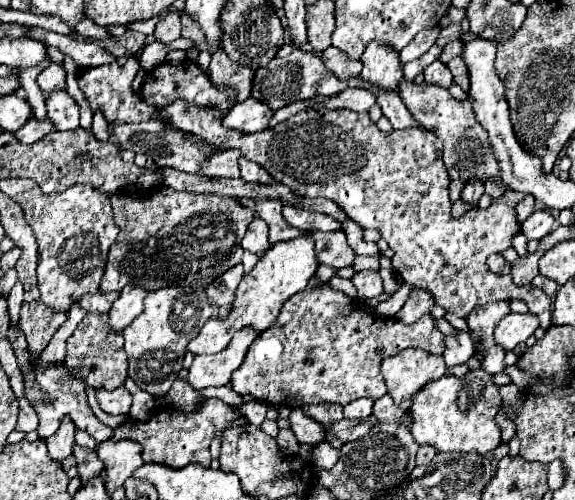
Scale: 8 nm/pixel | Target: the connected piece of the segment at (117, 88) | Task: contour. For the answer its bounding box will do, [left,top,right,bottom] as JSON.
[77,58,551,328]

